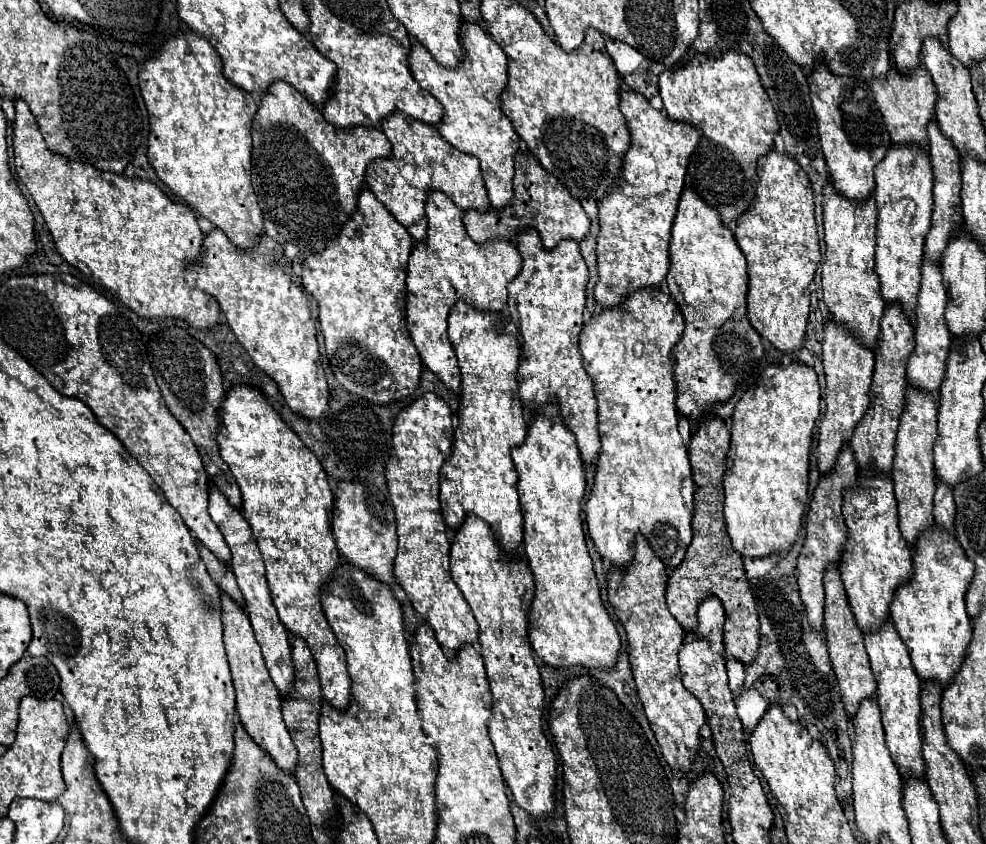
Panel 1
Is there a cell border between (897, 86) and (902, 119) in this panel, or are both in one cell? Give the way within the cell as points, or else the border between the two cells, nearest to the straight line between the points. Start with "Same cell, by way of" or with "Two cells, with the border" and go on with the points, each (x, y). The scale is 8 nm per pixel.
Same cell, by way of (903, 117)

